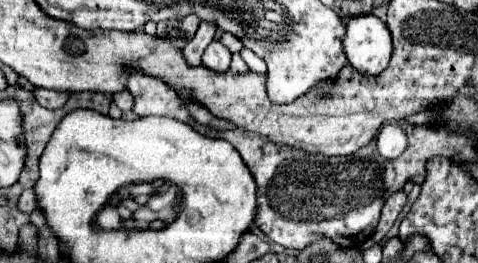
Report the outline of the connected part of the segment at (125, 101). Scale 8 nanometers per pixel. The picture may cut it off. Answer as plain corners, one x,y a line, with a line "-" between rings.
123,90
123,92
113,94
113,102
115,102
123,112
133,108
133,96
131,96
131,92
129,92
129,90

